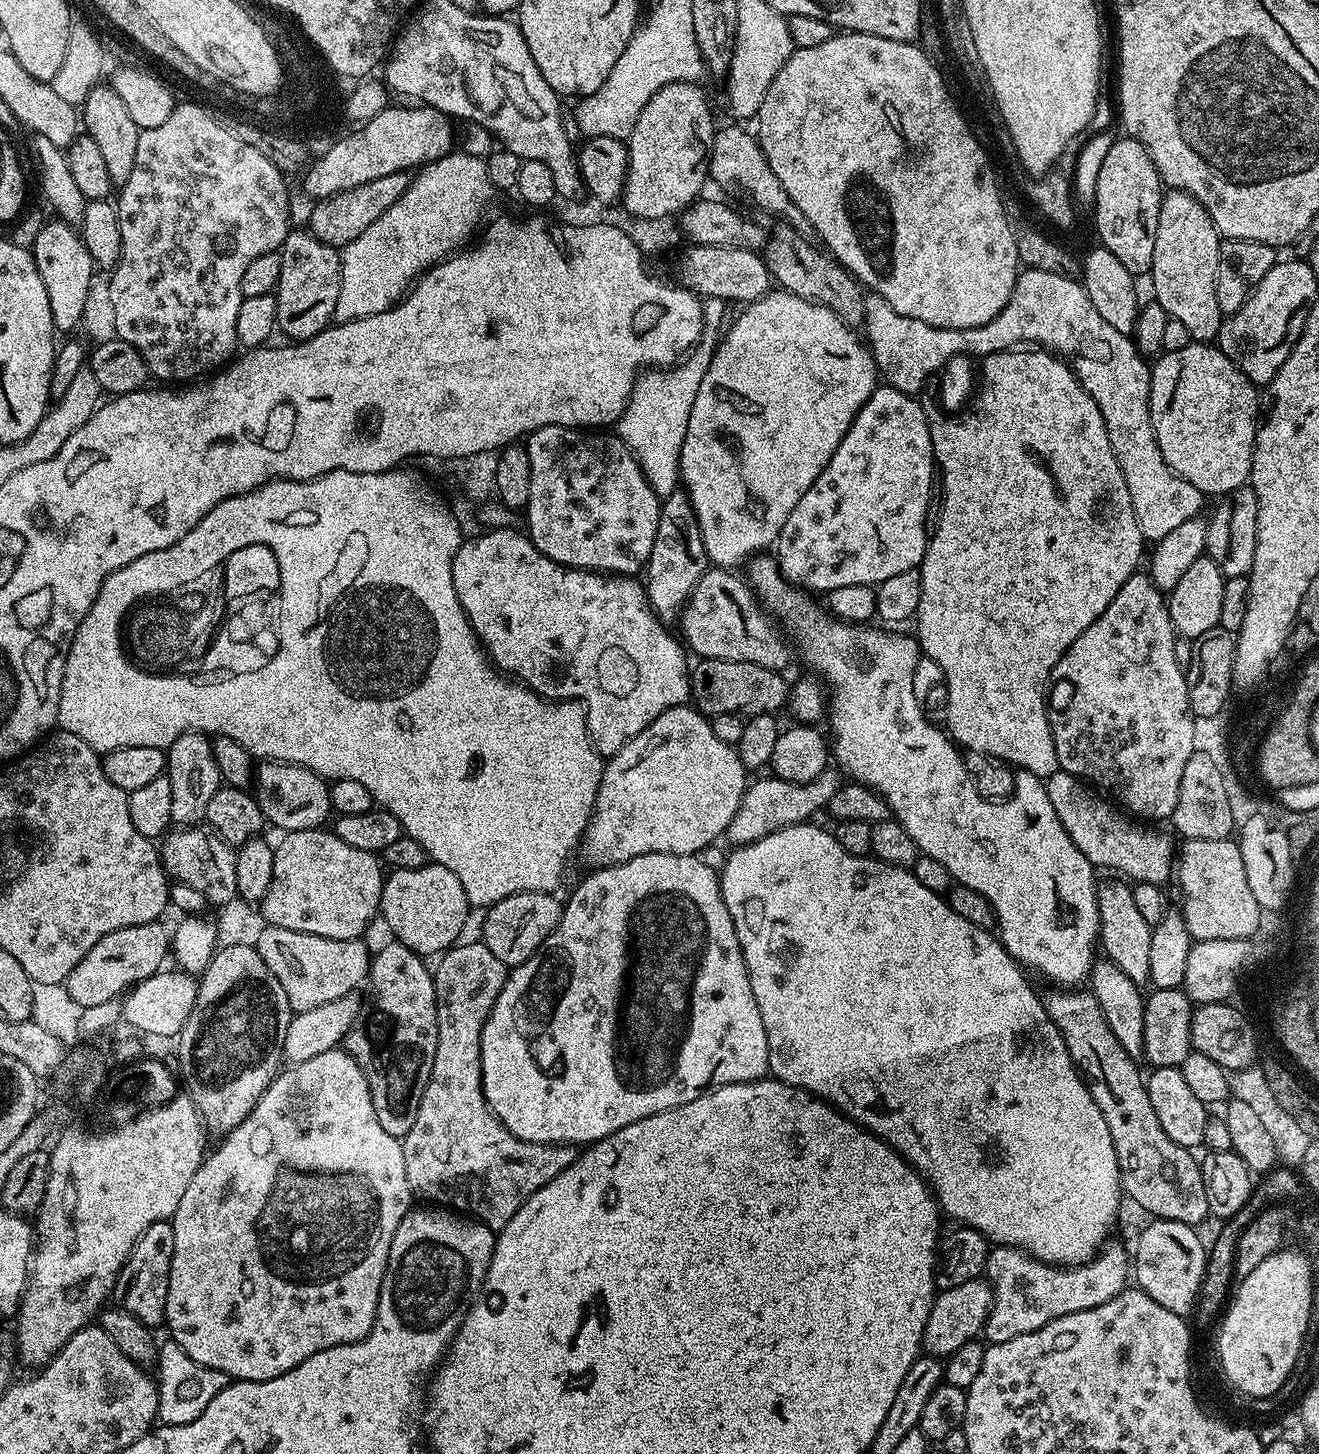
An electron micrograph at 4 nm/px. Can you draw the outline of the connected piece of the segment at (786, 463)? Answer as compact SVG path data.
M783 290L769 291L767 296L760 300L753 300L743 309L744 312L732 325L723 333L722 339L716 345L716 352L712 355L710 366L706 370L706 374L702 378L702 386L698 386L698 398L694 398L694 406L690 410L690 422L686 422L686 438L682 438L682 450L680 451L680 478L682 481L683 491L687 492L690 502L694 506L694 514L698 518L698 526L702 530L702 542L706 546L706 554L709 561L717 568L735 569L735 564L743 565L749 558L763 553L765 550L771 549L776 541L780 538L782 526L786 526L786 518L790 518L790 510L794 510L794 506L798 506L798 502L802 498L802 494L806 494L806 490L810 490L810 486L814 486L814 482L818 478L818 474L822 474L822 470L830 462L830 458L834 458L834 450L838 450L838 446L842 442L842 438L846 434L846 430L850 430L850 426L854 422L856 412L866 402L866 398L870 398L872 391L878 387L878 369L876 360L865 341L855 336L853 329L842 322L842 318L838 318L838 314L834 314L834 310L830 310L821 304L814 304L811 300L803 300L794 295L792 292Z

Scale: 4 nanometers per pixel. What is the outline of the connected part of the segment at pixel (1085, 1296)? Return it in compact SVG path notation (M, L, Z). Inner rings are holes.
M1105 1243L1092 1259L1075 1266L1047 1264L1011 1244L993 1247L983 1270L992 1286L992 1309L984 1323L983 1339L988 1344L1010 1342L1018 1334L1030 1334L1030 1330L1054 1322L1054 1318L1110 1302L1110 1298L1124 1291L1130 1280L1129 1249L1127 1252L1122 1245L1112 1243Z

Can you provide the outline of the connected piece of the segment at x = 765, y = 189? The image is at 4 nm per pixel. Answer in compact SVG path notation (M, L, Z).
M732 124L729 128L721 127L717 131L708 158L708 174L711 183L716 183L728 192L737 188L746 199L752 200L754 207L761 208L772 216L780 216L776 218L783 218L797 230L805 227L806 221L802 210L798 210L798 206L790 202L790 194L782 190L782 182L778 182L774 170L770 170L770 162L766 162L766 154L760 148L759 139L753 133L751 136L746 129Z

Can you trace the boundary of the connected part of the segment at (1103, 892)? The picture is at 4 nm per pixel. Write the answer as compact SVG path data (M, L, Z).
M1108 880L1099 885L1096 890L1098 898L1098 916L1100 918L1099 947L1107 959L1114 962L1130 978L1130 982L1144 986L1149 983L1150 970L1150 942L1153 925L1142 918L1138 906L1134 903L1132 884L1120 880Z

